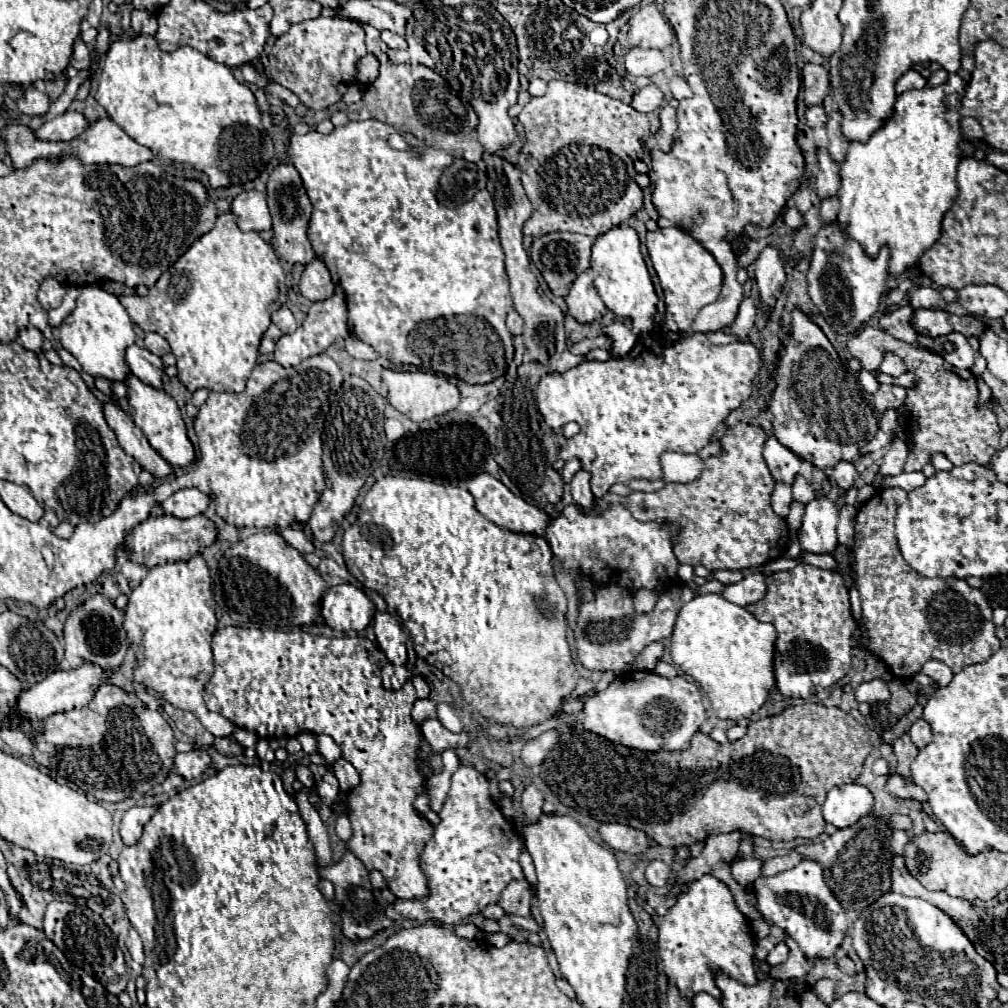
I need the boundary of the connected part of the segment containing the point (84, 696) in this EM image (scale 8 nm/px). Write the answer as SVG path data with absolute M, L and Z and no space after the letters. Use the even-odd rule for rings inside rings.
M85 663L83 667L77 669L69 669L69 671L55 671L51 675L47 675L43 681L21 689L15 709L7 719L27 719L27 721L39 721L45 719L53 713L61 713L61 711L71 711L71 709L81 709L85 705L91 703L97 687L103 683L105 677L109 677L111 673L103 671L101 667L95 667L93 663Z

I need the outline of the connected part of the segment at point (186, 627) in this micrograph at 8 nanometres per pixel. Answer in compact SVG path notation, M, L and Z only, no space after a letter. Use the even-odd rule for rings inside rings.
M195 555L189 561L165 563L165 565L157 565L153 569L149 569L147 577L129 595L123 627L131 641L131 649L135 651L135 657L137 657L137 665L133 669L133 679L137 683L143 683L147 689L157 691L173 707L191 711L201 721L201 725L215 737L227 737L233 733L235 725L231 721L227 721L223 715L209 711L203 703L203 687L215 671L211 639L213 639L213 633L217 627L217 617L213 611L209 567L201 555Z

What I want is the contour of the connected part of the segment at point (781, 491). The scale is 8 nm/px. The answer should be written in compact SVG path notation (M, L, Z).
M777 483L775 491L771 493L771 507L779 517L785 517L789 513L789 505L791 505L793 497L791 497L791 487L787 487L785 483Z

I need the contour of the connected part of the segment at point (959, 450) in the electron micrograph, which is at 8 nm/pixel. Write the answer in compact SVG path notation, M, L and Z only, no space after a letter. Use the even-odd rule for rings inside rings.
M869 325L863 327L863 329L859 329L853 337L849 337L847 349L861 363L861 367L865 371L873 373L873 375L879 373L879 365L881 365L885 353L899 355L905 361L907 371L915 373L915 385L907 389L907 397L905 397L905 407L911 413L911 423L909 423L907 431L909 431L909 435L913 439L913 447L909 449L909 457L907 457L907 463L905 463L905 471L921 471L923 465L929 463L931 461L931 455L937 453L937 451L945 453L947 459L953 465L963 465L963 463L969 463L969 461L975 461L979 465L989 465L991 463L991 459L993 459L993 455L995 455L995 451L999 447L999 435L1001 435L1001 429L997 425L997 415L991 409L991 403L997 401L997 399L989 399L987 403L979 405L977 379L975 379L975 375L969 369L967 371L955 369L941 355L925 349L923 345L919 345L919 343L905 343L905 341L893 339L885 331L875 329L875 327L869 327Z

